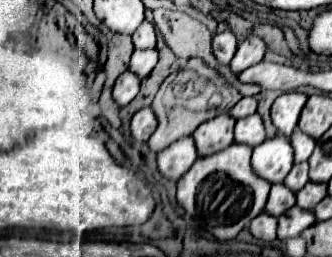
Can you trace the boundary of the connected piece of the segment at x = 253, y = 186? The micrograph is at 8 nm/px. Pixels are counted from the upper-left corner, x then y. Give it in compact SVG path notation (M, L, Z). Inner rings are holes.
M231 144L227 150L221 150L221 154L197 158L177 182L179 206L217 240L233 240L265 208L271 184L263 182L263 178L255 178L249 160L249 146Z

